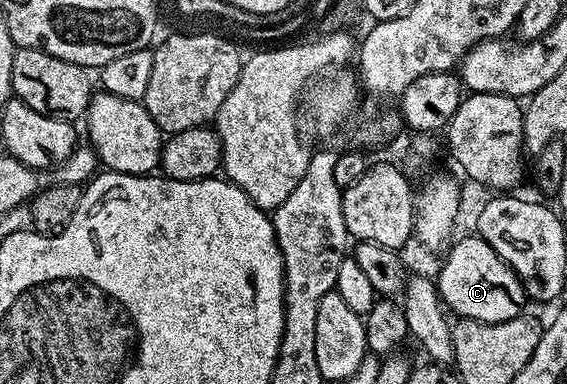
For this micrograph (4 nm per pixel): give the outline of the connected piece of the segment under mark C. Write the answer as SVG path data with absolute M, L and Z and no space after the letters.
M485 246L481 250L457 250L445 258L441 275L436 275L435 285L441 301L457 318L470 318L480 322L502 322L517 318L526 309L527 299L521 278L508 262Z

